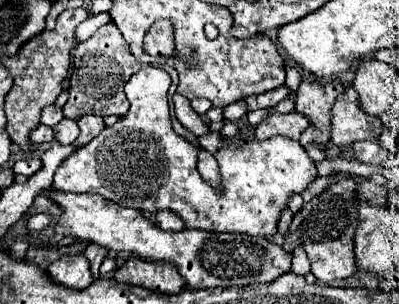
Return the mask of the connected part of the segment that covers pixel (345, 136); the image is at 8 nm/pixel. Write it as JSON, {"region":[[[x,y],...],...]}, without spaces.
{"region":[[[347,88],[333,106],[331,128],[333,144],[349,148],[359,140],[377,140],[383,130],[383,122],[381,118],[363,112],[359,106],[359,94],[353,88]]]}

